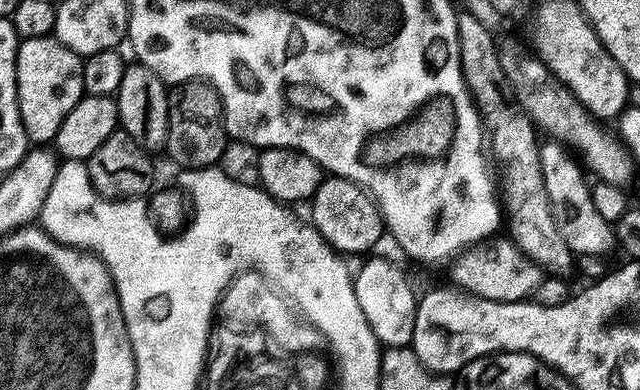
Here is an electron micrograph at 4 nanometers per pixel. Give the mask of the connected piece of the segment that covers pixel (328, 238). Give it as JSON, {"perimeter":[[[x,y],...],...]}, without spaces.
{"perimeter":[[[326,177],[313,194],[311,205],[315,222],[313,224],[317,232],[334,251],[342,255],[361,254],[364,250],[371,249],[380,240],[381,233],[386,233],[387,227],[381,217],[381,207],[362,187],[349,178]]]}

